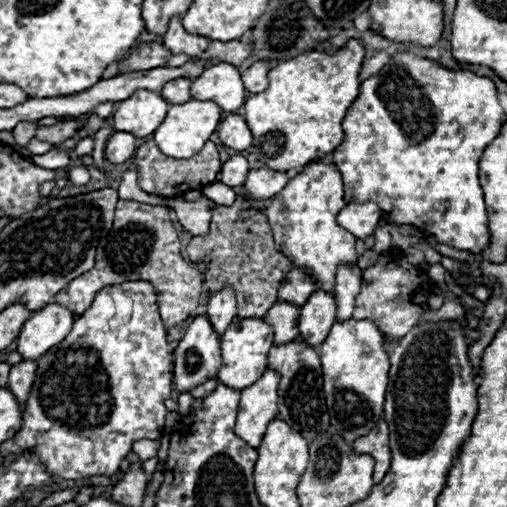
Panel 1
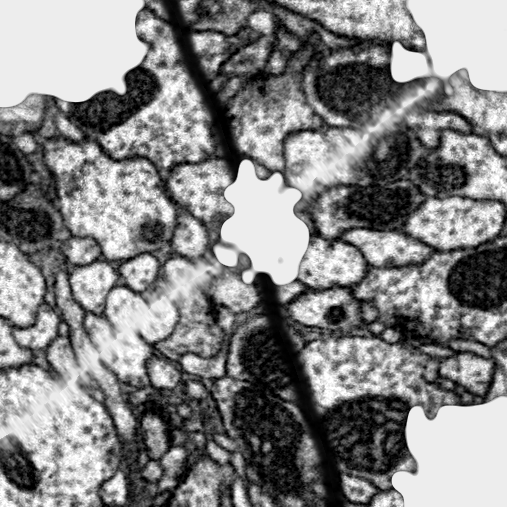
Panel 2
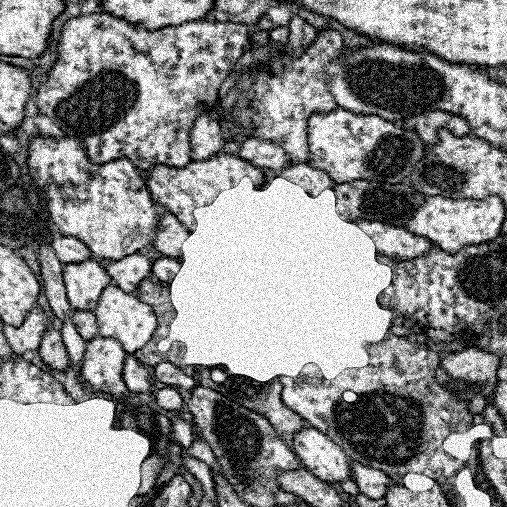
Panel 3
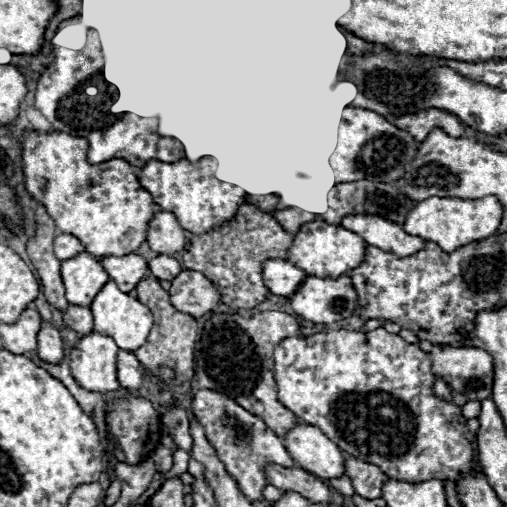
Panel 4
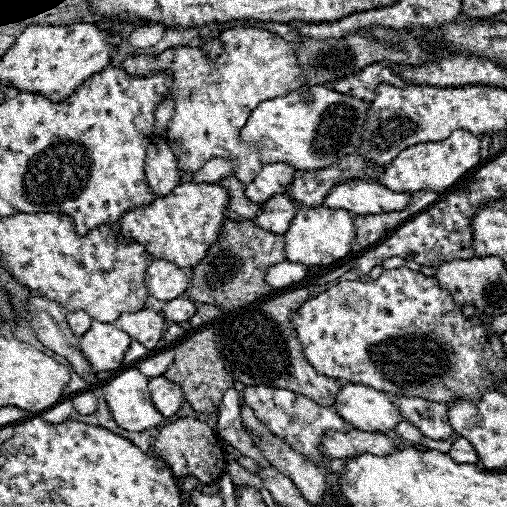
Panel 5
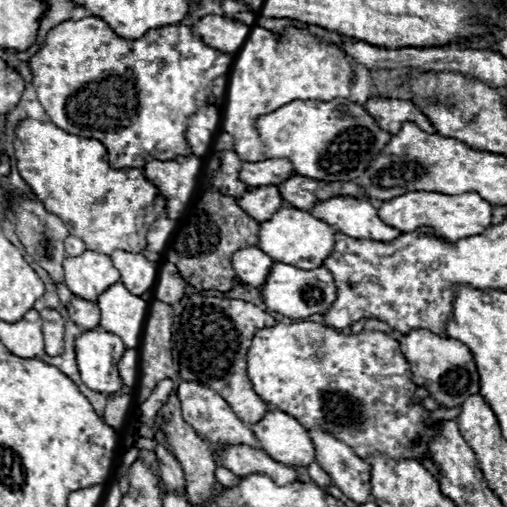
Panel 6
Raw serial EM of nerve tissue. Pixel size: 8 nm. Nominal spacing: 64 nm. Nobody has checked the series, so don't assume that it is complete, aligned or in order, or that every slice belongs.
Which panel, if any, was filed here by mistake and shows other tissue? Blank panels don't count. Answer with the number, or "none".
none

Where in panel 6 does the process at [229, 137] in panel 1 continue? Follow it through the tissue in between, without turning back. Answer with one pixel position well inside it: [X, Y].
[137, 274]

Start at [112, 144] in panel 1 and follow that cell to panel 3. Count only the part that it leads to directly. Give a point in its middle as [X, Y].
[136, 376]

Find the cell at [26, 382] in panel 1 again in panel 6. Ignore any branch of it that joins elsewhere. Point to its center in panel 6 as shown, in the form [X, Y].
[350, 473]

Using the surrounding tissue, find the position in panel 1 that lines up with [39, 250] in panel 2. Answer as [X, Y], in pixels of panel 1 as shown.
[260, 33]

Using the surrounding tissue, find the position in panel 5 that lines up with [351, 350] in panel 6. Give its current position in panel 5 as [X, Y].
[385, 298]

